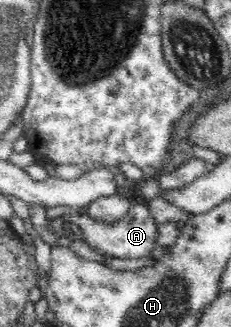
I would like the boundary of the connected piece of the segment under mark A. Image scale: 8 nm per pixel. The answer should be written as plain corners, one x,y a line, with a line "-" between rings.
133,203
128,215
115,224
107,224
100,220
93,220
84,212
70,213
57,220
54,225
60,229
61,224
75,224
83,230
85,242
97,253
105,257
125,259
138,259
148,257
158,247
158,224
155,223
149,207
144,203

